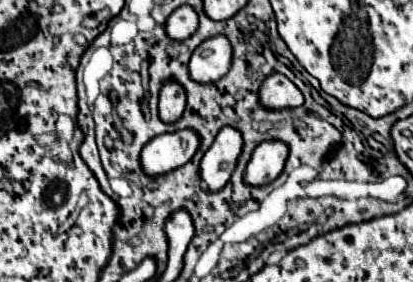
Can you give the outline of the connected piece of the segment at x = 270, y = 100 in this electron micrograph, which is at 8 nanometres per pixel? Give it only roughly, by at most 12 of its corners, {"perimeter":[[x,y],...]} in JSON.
{"perimeter":[[280,72],[262,82],[262,106],[270,110],[304,104],[300,88]]}

